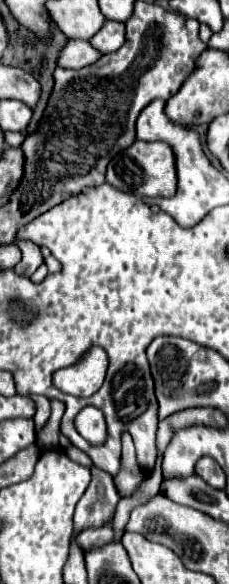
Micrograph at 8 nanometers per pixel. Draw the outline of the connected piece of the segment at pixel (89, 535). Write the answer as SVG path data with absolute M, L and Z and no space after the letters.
M111 521L103 527L89 527L89 529L81 531L77 537L77 543L83 551L91 549L91 547L101 547L109 541L113 541L113 523Z

